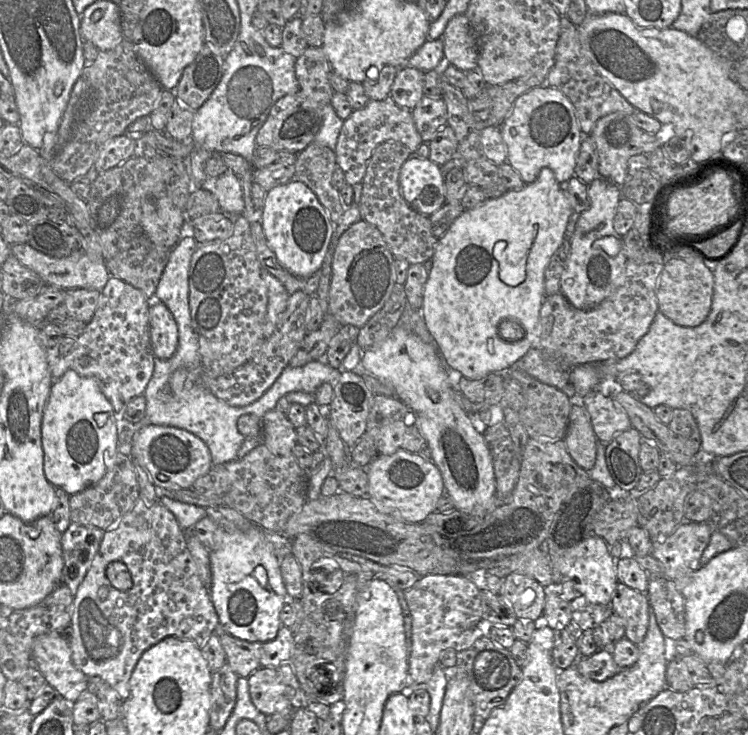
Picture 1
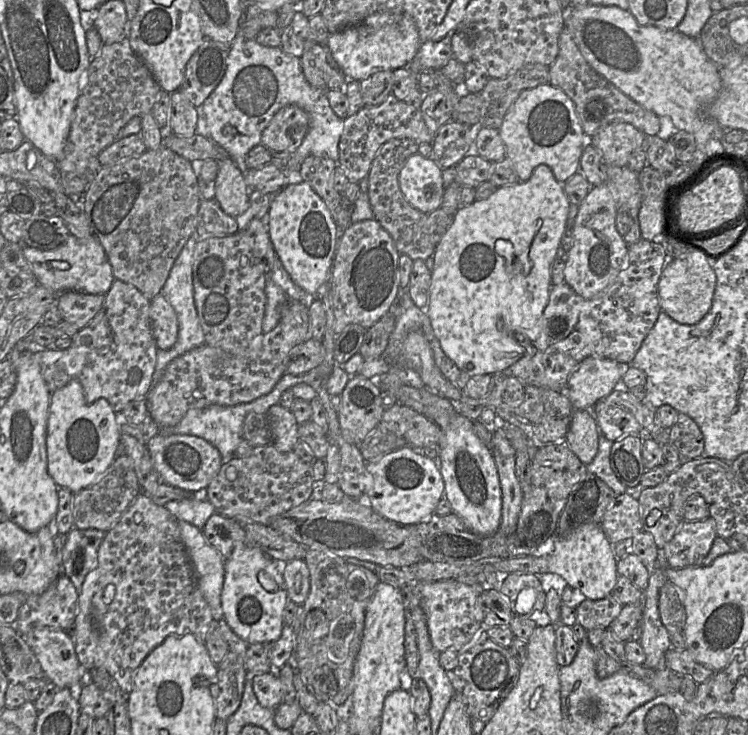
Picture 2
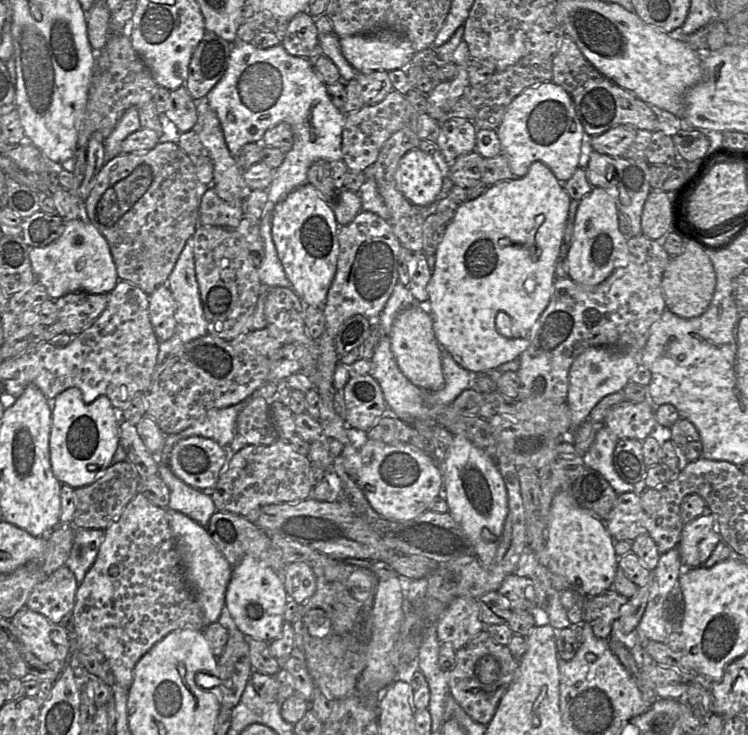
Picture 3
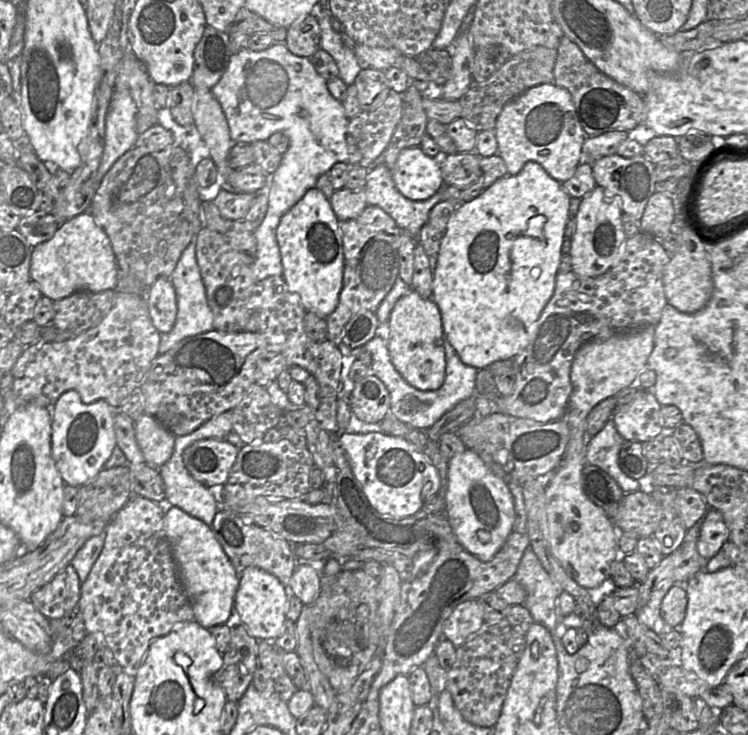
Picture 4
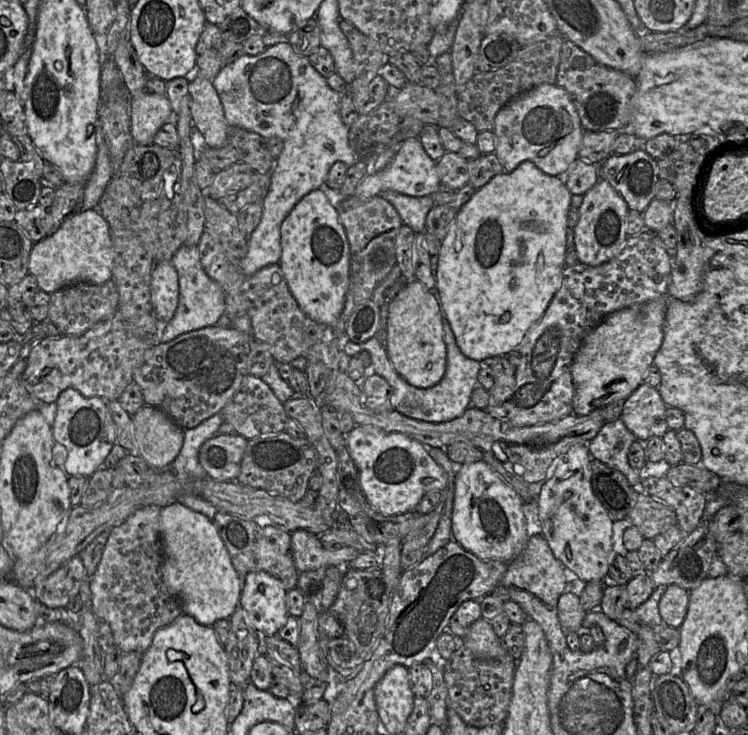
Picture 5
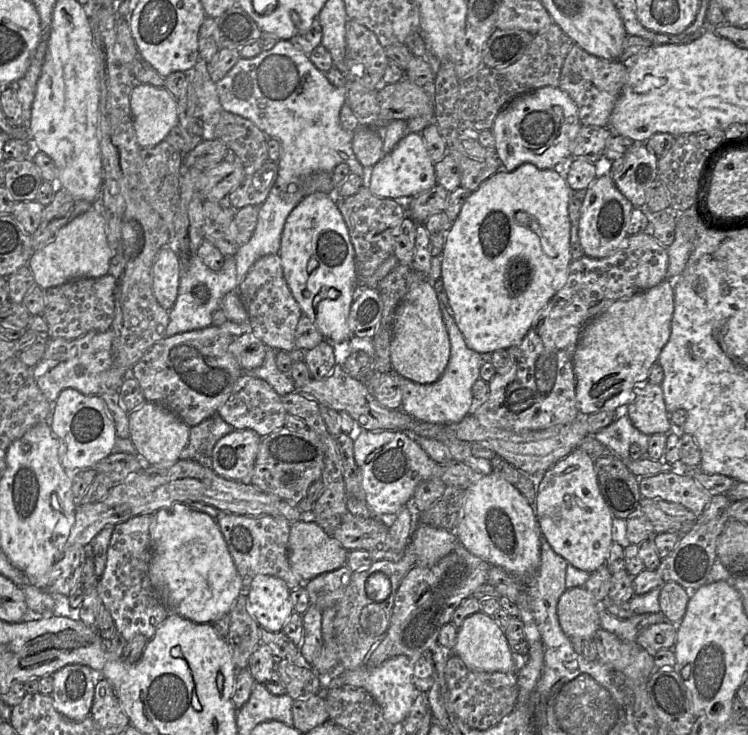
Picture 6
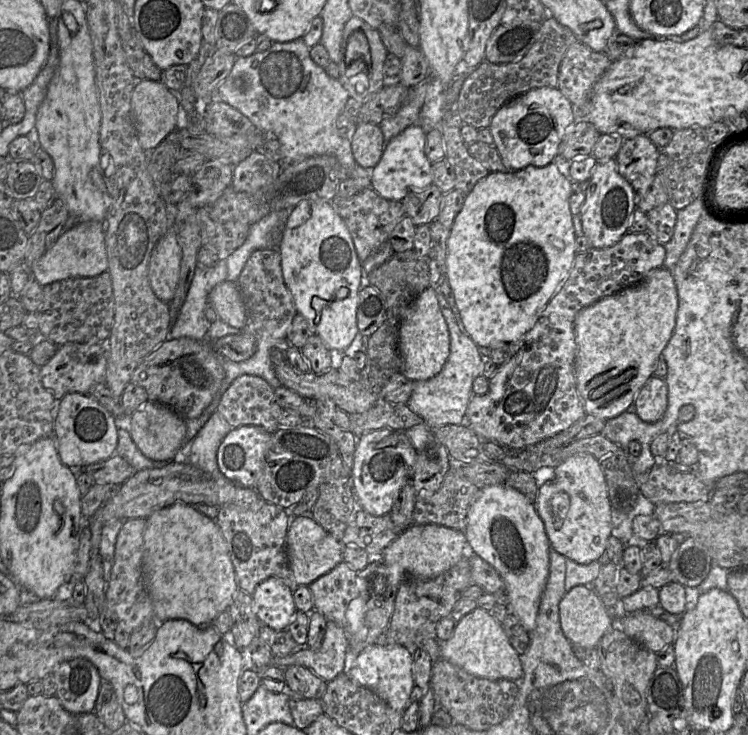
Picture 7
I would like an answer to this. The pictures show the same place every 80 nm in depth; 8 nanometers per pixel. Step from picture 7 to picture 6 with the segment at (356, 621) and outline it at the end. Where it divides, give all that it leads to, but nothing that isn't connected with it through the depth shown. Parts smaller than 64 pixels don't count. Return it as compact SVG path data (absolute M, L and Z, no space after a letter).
M344 565L305 582L303 586L308 591L311 604L321 610L335 607L344 596L352 573L353 571Z

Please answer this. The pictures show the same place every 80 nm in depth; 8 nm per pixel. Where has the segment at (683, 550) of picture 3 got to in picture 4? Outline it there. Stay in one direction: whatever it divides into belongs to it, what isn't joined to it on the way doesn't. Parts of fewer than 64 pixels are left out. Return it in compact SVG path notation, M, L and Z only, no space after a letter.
M709 509L702 519L700 534L697 540L697 551L709 560L718 553L722 545L729 540L729 529L721 512Z

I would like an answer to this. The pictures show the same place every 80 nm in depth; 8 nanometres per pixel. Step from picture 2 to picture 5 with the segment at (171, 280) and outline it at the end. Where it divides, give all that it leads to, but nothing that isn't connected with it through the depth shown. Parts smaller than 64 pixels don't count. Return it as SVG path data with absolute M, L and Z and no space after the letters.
M183 245L178 249L172 258L172 263L177 270L179 281L179 301L173 318L160 328L160 342L167 343L175 338L205 327L216 326L220 316L225 313L225 293L221 286L212 280L205 272L197 246Z

